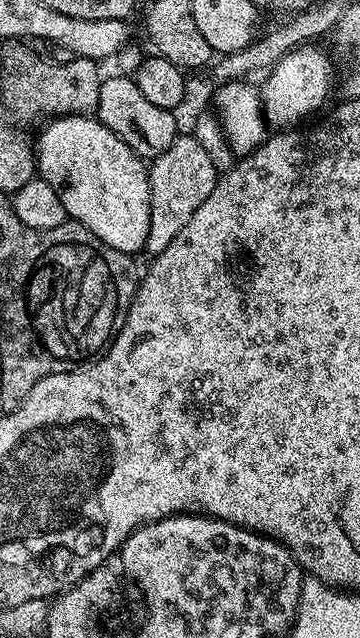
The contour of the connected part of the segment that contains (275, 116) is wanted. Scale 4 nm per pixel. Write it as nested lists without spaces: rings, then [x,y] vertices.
[[[321,46],[294,48],[278,64],[274,64],[264,77],[266,78],[265,88],[263,87],[265,119],[274,129],[292,129],[302,123],[300,120],[304,116],[309,116],[324,106],[325,99],[333,88],[333,64],[329,61],[328,54],[317,47]]]

